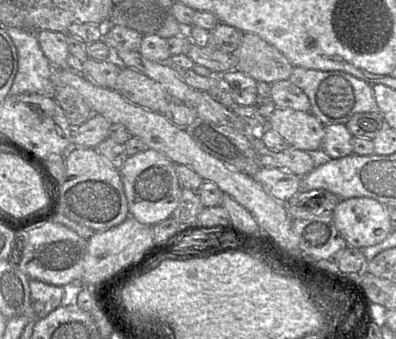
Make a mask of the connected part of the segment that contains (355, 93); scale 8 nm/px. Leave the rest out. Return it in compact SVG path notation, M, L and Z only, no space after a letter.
M294 67L288 80L307 95L311 105L310 112L324 126L334 124L345 125L356 113L380 114L372 86L348 73Z

